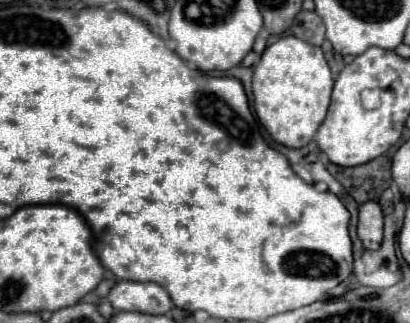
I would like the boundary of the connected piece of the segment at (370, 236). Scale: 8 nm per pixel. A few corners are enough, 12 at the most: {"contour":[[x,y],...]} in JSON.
{"contour":[[376,201],[360,205],[358,237],[378,249],[384,213]]}

